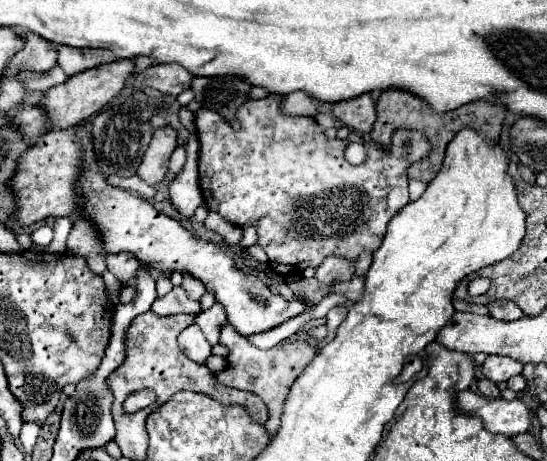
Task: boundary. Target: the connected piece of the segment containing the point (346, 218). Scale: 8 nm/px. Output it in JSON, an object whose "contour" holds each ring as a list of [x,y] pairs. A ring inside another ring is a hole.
{"contour":[[[271,94],[263,100],[245,102],[245,126],[241,126],[241,130],[233,130],[213,110],[199,108],[195,112],[197,138],[201,144],[201,194],[211,210],[219,212],[235,226],[257,220],[257,244],[265,248],[271,270],[281,276],[301,272],[307,266],[317,268],[327,256],[341,256],[355,266],[359,254],[375,252],[381,246],[389,220],[409,202],[407,168],[413,162],[421,162],[425,156],[429,156],[431,144],[419,131],[398,129],[391,136],[393,140],[389,150],[381,150],[381,146],[369,142],[367,160],[361,166],[351,166],[343,158],[343,152],[349,142],[363,142],[361,134],[351,132],[345,140],[329,140],[323,134],[323,128],[315,122],[315,118],[289,116],[281,110],[281,102],[281,94]],[[406,144],[410,144],[410,148],[404,149]]]}

